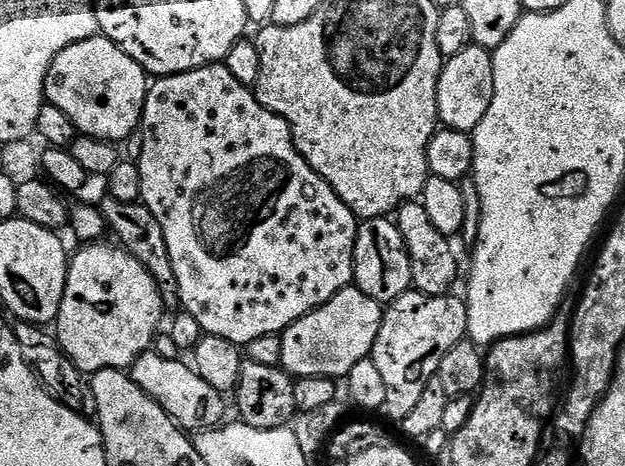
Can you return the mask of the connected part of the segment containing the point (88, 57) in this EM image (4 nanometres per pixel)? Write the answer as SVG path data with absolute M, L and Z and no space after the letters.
M98 34L86 41L78 41L78 45L70 45L70 49L62 49L62 53L54 57L54 65L50 65L50 73L44 86L44 98L47 102L58 105L58 109L62 109L62 113L66 113L70 121L74 121L79 134L120 145L130 133L139 128L144 118L149 86L150 76L142 69L142 65L138 65L134 57L130 57L122 48L114 45L114 41Z

